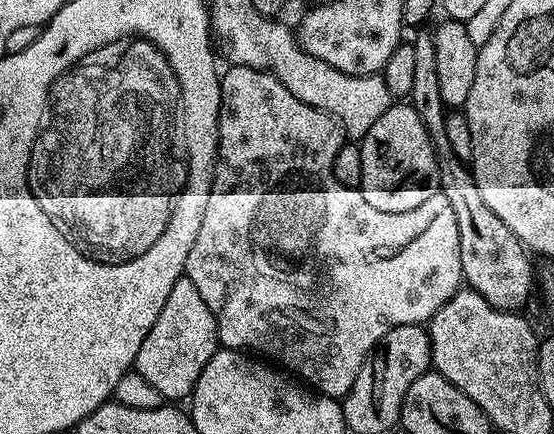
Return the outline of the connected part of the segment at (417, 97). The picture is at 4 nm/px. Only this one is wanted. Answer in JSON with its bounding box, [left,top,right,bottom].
[408,28,534,312]

